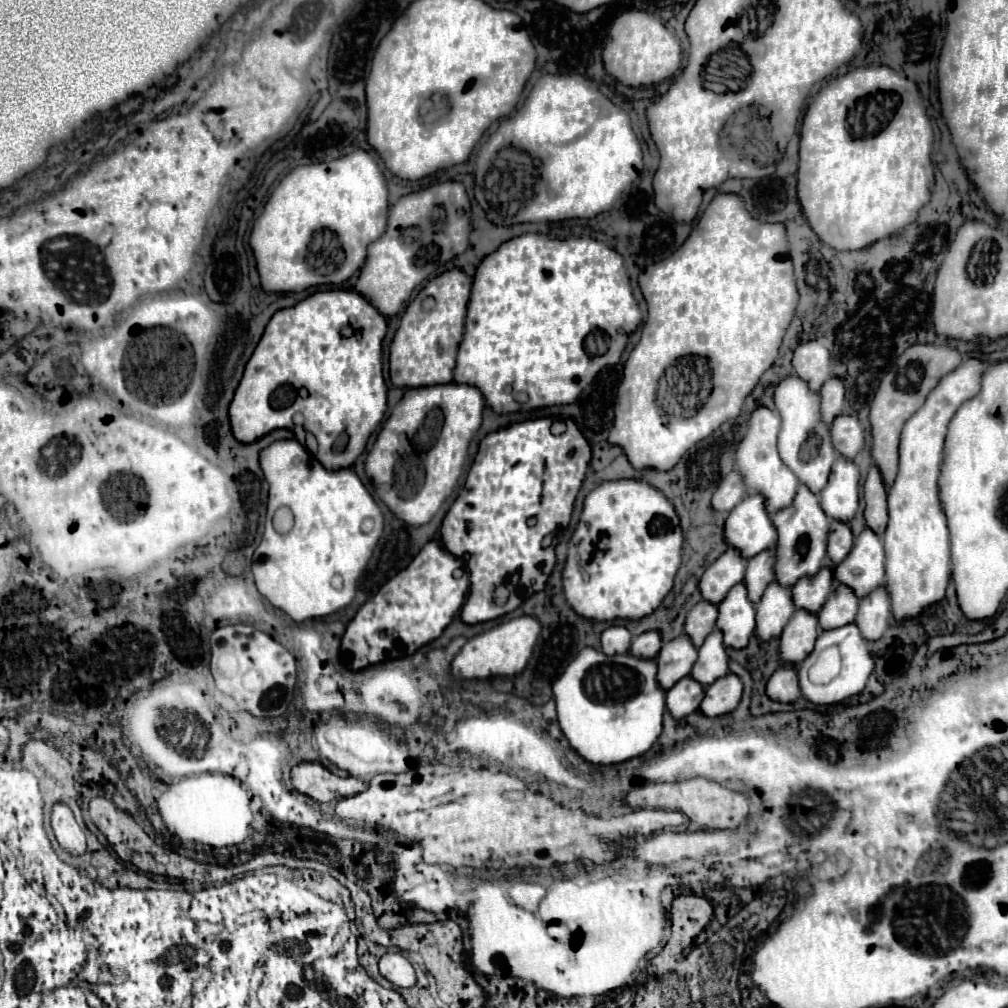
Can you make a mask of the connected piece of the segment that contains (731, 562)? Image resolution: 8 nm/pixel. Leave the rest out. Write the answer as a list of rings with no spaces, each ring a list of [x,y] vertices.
[[[728,548],[716,562],[712,562],[706,572],[700,578],[700,592],[702,598],[712,602],[712,604],[720,604],[722,598],[728,594],[728,590],[744,580],[744,572],[746,572],[746,558],[736,550],[736,548]]]

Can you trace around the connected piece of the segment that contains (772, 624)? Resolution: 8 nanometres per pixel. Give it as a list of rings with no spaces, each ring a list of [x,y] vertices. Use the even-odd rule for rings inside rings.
[[[772,582],[756,604],[756,634],[762,640],[778,638],[782,626],[790,620],[796,606],[792,600],[792,588]]]

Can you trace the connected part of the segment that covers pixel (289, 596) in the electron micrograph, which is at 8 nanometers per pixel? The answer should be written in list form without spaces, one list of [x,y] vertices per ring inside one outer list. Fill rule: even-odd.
[[[292,438],[292,440],[276,440],[276,442],[272,442],[268,448],[264,448],[264,450],[260,452],[260,468],[262,468],[262,472],[264,472],[266,482],[270,484],[270,490],[268,490],[266,530],[264,530],[264,534],[262,534],[260,546],[256,548],[256,552],[254,552],[254,556],[252,556],[252,574],[254,574],[254,582],[256,582],[258,592],[260,592],[272,606],[284,610],[284,612],[286,612],[292,620],[296,620],[296,622],[304,622],[304,620],[308,620],[308,618],[328,616],[328,614],[332,614],[332,612],[336,612],[336,610],[342,610],[342,608],[348,606],[348,604],[352,602],[352,598],[355,597],[358,590],[358,580],[366,570],[368,560],[370,560],[370,556],[372,556],[372,552],[374,552],[374,546],[376,546],[376,542],[378,542],[378,538],[380,538],[380,534],[382,534],[382,530],[384,530],[384,516],[382,516],[380,506],[374,502],[374,498],[372,498],[370,492],[364,488],[362,480],[356,476],[356,472],[354,472],[352,468],[326,470],[326,468],[324,468],[298,440],[294,440],[294,438]],[[280,506],[290,506],[290,510],[292,510],[292,514],[294,514],[294,526],[292,526],[292,530],[286,532],[286,534],[278,534],[278,532],[274,530],[274,526],[272,526],[272,516],[274,516],[274,512],[276,512]]]

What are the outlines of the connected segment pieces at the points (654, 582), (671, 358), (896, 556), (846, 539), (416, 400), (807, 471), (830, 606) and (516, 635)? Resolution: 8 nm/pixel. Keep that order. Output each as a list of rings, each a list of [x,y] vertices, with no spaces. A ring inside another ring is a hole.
[[[614,480],[594,488],[586,500],[580,524],[570,540],[568,560],[562,572],[564,596],[576,614],[592,620],[630,618],[638,620],[652,614],[672,590],[680,566],[682,530],[672,502],[654,486],[642,480]]]
[[[718,194],[708,204],[686,242],[668,260],[654,264],[652,270],[648,266],[640,274],[638,284],[648,304],[648,320],[642,328],[640,342],[624,366],[624,378],[618,388],[618,404],[614,408],[616,420],[608,442],[620,446],[634,468],[670,470],[678,464],[688,448],[710,436],[728,418],[736,418],[740,414],[744,398],[752,392],[760,376],[774,364],[778,356],[784,332],[794,318],[794,308],[798,306],[794,266],[786,248],[786,226],[780,222],[766,224],[754,220],[754,216],[742,208],[738,194]],[[686,354],[706,356],[714,366],[712,392],[710,400],[706,400],[710,408],[698,408],[698,412],[688,416],[666,416],[656,404],[658,382],[666,368]]]
[[[968,358],[954,372],[946,374],[930,392],[924,406],[906,420],[900,436],[900,468],[888,492],[888,528],[884,532],[886,548],[886,584],[892,598],[896,620],[916,616],[926,606],[944,598],[950,582],[950,536],[946,516],[938,500],[938,476],[944,454],[944,438],[954,412],[966,400],[980,392],[980,378],[988,362]]]
[[[832,520],[830,538],[828,538],[828,558],[834,564],[840,564],[848,556],[852,544],[854,544],[854,538],[852,538],[850,526],[846,522]]]
[[[448,382],[404,392],[366,458],[366,474],[374,480],[376,494],[400,520],[422,526],[452,494],[482,412],[484,396],[476,386]]]
[[[786,376],[774,390],[774,404],[782,418],[782,428],[778,436],[778,450],[786,466],[806,484],[814,494],[818,494],[830,476],[830,468],[838,458],[838,452],[832,446],[830,426],[822,420],[820,414],[820,392],[810,390],[806,380],[798,376]]]
[[[836,584],[836,588],[830,592],[826,604],[818,612],[818,622],[822,630],[838,628],[844,624],[850,624],[856,618],[860,598],[854,594],[854,590],[846,584]]]
[[[518,616],[506,620],[474,638],[470,638],[452,662],[452,674],[456,678],[492,678],[492,676],[516,676],[528,664],[534,644],[540,636],[540,624],[534,616]]]

